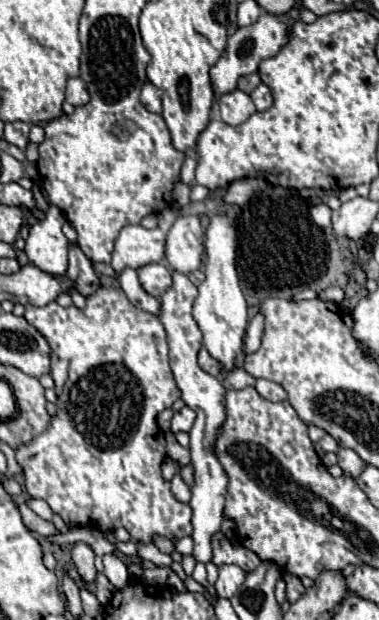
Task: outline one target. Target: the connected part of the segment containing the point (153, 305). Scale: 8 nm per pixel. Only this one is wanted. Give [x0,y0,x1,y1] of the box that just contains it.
[118,267,160,315]

